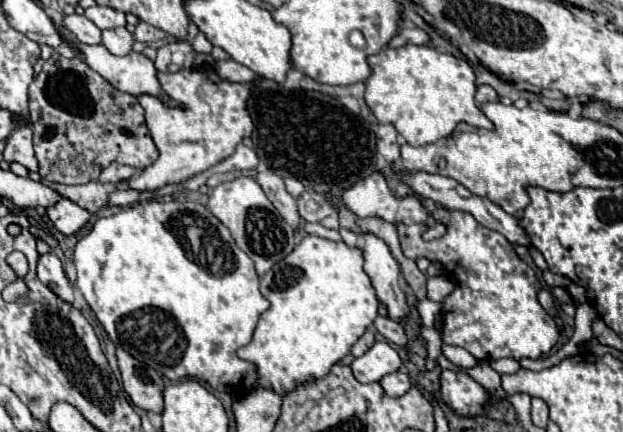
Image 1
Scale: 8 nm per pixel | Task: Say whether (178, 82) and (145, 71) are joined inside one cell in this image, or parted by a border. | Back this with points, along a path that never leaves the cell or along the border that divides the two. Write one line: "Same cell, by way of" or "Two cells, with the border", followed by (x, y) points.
Two cells, with the border (179, 102), (169, 97), (161, 89), (161, 84), (157, 77), (158, 73)

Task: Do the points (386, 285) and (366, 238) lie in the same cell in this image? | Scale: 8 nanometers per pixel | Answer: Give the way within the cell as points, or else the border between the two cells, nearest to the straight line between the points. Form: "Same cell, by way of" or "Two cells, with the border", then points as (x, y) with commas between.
Same cell, by way of (382, 262)

